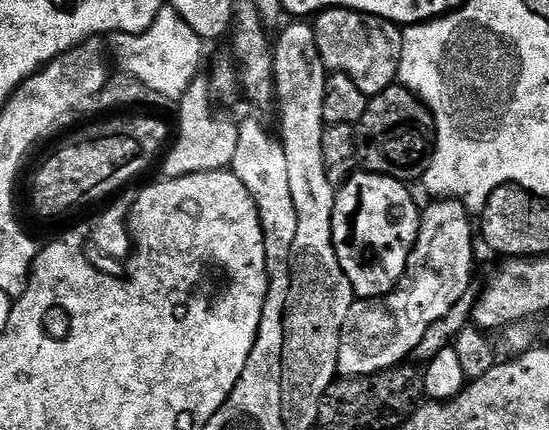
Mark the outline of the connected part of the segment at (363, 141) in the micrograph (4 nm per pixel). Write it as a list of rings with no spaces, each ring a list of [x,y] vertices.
[[[393,84],[374,95],[365,108],[365,116],[354,127],[358,161],[364,171],[372,174],[418,179],[435,149],[435,119],[431,111],[402,84]]]

